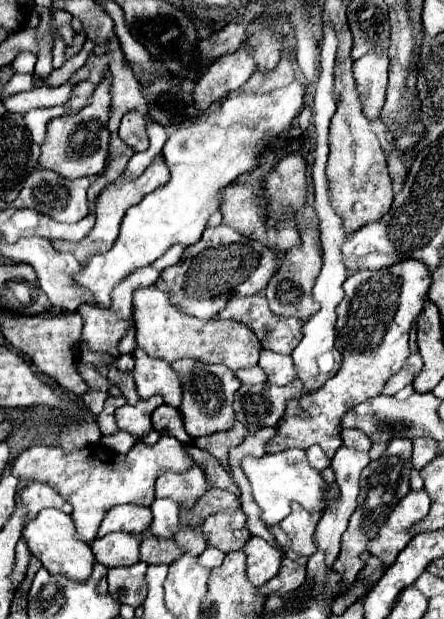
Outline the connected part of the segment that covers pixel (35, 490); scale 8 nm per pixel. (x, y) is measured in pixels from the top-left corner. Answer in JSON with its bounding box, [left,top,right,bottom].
[17,483,71,523]

